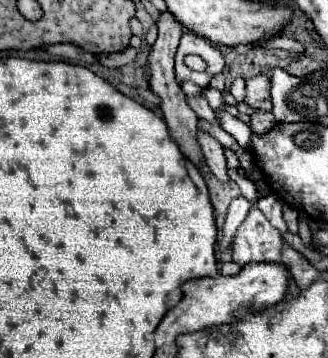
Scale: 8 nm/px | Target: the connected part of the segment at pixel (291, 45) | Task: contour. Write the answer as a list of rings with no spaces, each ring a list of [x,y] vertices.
[[[288,36],[268,38],[266,42],[260,42],[260,46],[266,46],[266,48],[284,48],[284,50],[290,50],[290,52],[304,52],[304,44],[300,44],[298,40],[292,40]]]

